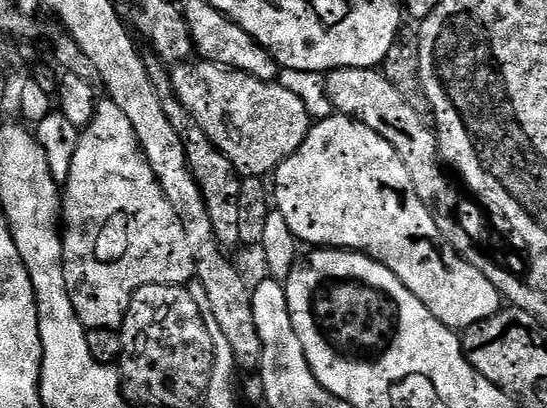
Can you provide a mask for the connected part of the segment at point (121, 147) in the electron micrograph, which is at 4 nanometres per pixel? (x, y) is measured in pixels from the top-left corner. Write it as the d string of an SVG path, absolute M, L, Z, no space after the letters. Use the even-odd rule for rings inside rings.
M109 98L96 102L95 115L80 130L72 168L61 191L61 234L65 285L69 289L69 301L73 301L73 309L84 328L110 331L122 328L129 301L133 301L137 289L154 283L181 287L195 279L185 229L181 229L173 205L169 205L165 193L161 193L161 185L157 185L157 177L153 177L153 169L149 169L149 161L145 161L129 117Z

